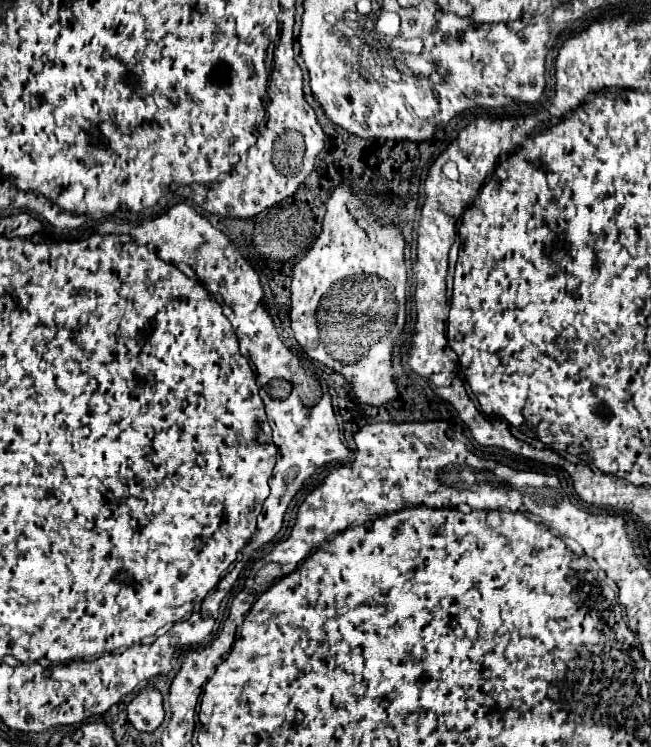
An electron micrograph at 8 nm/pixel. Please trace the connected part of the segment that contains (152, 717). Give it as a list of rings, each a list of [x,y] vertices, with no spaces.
[[[141,689],[135,699],[127,705],[129,723],[137,731],[155,731],[163,723],[163,697],[157,689]]]

